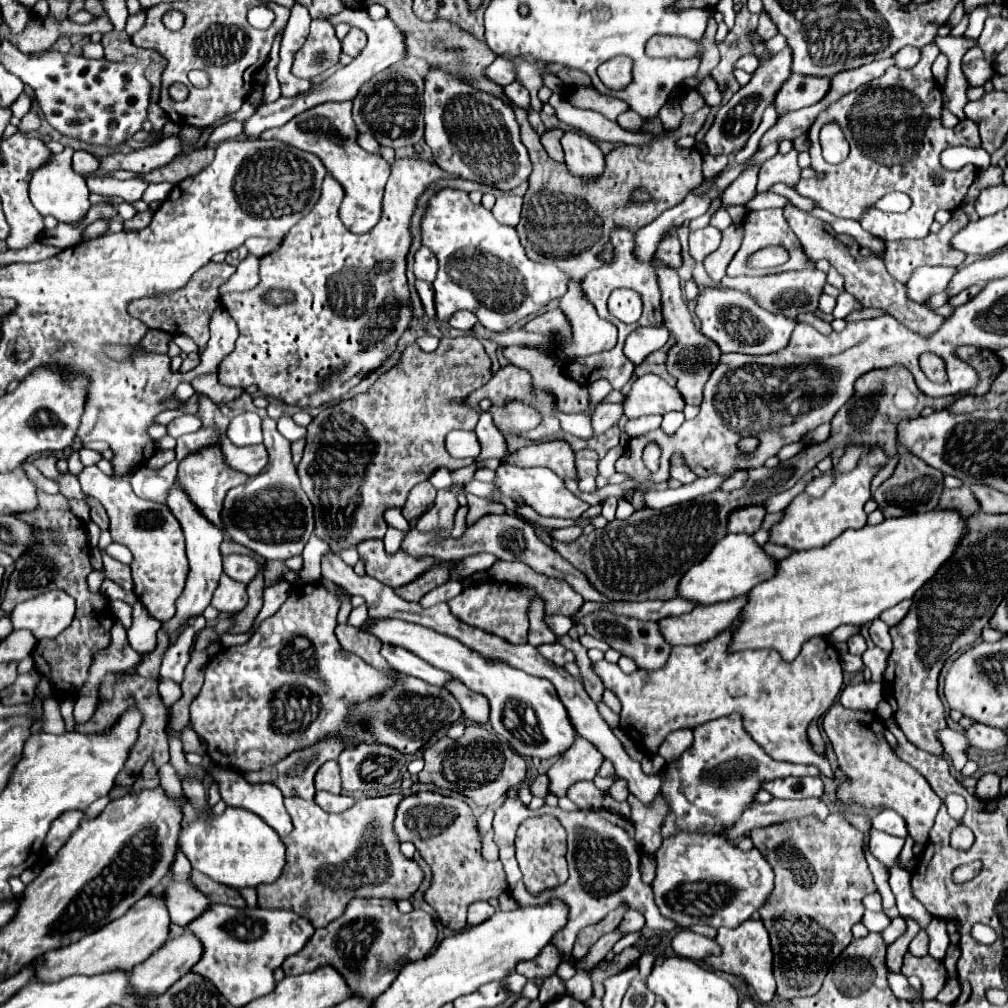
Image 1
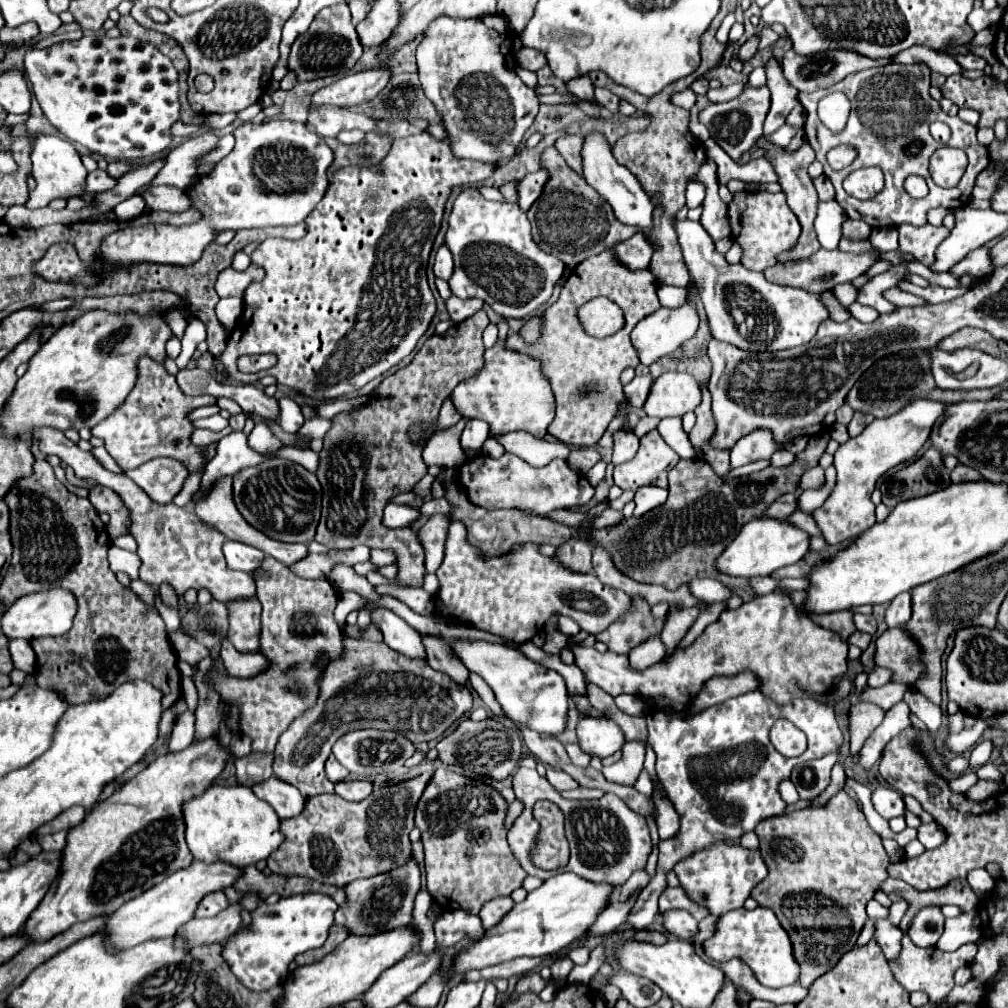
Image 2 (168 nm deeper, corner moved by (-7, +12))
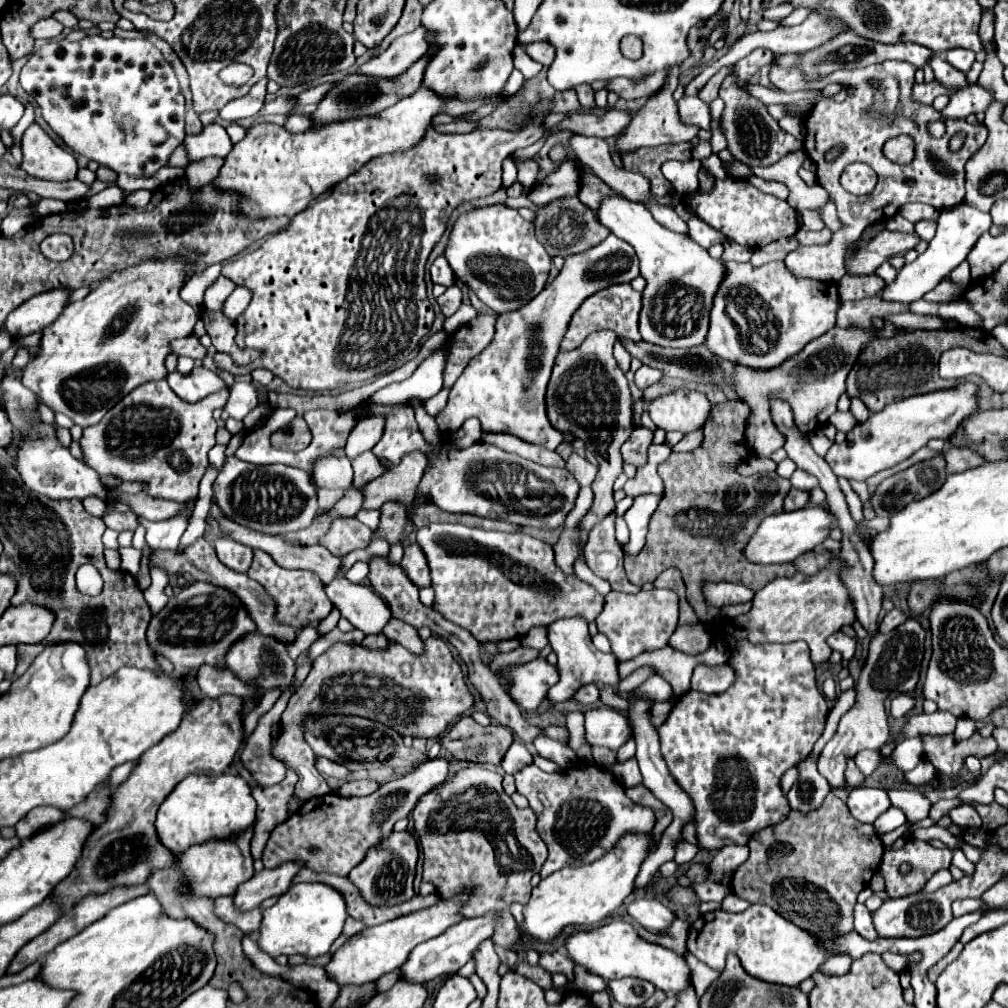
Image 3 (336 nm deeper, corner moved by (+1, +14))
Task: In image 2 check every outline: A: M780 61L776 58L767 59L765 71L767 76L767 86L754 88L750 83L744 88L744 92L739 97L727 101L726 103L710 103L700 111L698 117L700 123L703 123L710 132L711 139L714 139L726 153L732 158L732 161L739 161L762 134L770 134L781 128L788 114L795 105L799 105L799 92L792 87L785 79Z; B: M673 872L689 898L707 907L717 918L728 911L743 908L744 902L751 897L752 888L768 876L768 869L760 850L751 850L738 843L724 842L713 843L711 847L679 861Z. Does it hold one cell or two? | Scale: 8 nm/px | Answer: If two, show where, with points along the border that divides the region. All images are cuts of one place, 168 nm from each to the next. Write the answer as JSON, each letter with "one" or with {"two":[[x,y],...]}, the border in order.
{"A":{"two":[[767,85],[770,91],[770,104],[762,125],[763,133]]},"B":"one"}

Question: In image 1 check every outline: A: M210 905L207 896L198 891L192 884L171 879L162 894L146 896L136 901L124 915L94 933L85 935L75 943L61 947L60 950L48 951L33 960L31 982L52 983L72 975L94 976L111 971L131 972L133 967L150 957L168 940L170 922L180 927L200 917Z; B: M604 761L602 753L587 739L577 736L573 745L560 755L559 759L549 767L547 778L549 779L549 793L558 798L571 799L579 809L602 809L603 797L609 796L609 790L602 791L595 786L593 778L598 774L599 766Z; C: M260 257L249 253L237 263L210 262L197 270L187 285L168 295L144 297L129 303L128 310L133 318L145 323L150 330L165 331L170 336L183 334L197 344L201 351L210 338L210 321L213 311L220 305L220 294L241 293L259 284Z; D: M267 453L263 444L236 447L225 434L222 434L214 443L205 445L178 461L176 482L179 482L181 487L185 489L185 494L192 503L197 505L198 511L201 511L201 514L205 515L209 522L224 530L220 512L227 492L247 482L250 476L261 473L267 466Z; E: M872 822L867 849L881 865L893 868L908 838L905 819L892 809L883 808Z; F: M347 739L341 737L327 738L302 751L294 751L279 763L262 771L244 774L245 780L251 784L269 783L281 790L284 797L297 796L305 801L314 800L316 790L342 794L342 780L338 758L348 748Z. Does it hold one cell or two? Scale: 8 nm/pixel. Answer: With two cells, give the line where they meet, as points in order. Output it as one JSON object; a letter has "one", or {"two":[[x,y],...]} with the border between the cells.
{"A":{"two":[[161,895],[165,908],[170,921]]},"B":{"two":[[592,781],[581,780],[575,782],[568,789],[567,795]]},"C":{"two":[[235,263],[235,270],[220,286],[220,293]]},"D":{"two":[[219,437],[219,447],[224,456],[225,463],[234,469],[250,475]]},"E":{"two":[[872,828],[884,830],[895,836],[901,836],[905,840]]},"F":{"two":[[337,760],[328,759],[316,771],[313,778],[315,790]]}}

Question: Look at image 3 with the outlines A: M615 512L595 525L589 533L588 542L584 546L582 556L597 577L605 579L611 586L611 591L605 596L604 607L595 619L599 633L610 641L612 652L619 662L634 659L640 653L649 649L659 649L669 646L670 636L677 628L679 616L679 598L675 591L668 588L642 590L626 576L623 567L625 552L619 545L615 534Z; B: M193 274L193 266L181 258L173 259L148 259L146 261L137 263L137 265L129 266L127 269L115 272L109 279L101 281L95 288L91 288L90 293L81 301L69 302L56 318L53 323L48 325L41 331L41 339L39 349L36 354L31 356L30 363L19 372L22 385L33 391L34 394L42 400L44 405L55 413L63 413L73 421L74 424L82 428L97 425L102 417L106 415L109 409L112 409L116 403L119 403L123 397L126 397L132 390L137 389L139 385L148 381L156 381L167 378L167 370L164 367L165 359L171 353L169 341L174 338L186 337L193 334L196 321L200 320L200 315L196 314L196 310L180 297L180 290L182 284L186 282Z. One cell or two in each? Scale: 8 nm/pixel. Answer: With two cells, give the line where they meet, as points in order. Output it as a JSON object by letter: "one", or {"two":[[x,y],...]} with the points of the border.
{"A":{"two":[[611,590],[624,592],[641,590]]},"B":"one"}

